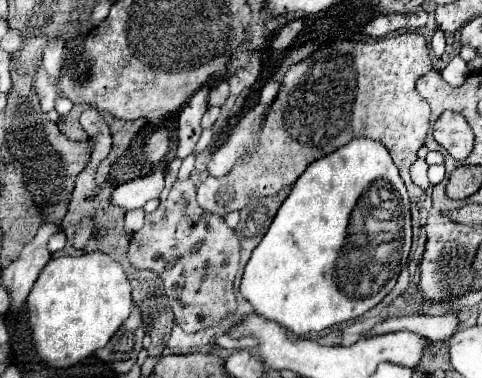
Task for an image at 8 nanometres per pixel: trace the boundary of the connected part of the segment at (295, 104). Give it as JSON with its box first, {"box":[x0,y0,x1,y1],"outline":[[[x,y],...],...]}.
{"box":[198,34,432,216],"outline":[[[402,34],[380,42],[338,40],[318,48],[308,58],[288,68],[280,84],[280,92],[268,108],[264,122],[260,126],[256,152],[244,156],[244,160],[238,160],[234,168],[222,178],[208,176],[198,186],[198,206],[218,216],[224,216],[232,210],[244,208],[252,198],[274,196],[284,186],[292,186],[314,160],[328,156],[330,152],[348,144],[352,138],[372,138],[384,144],[400,170],[400,178],[408,188],[410,202],[420,202],[424,190],[412,184],[408,170],[416,160],[416,152],[420,150],[420,146],[424,146],[428,132],[430,104],[416,92],[416,80],[424,76],[430,68],[432,58],[428,52],[428,44],[420,34]]]}

